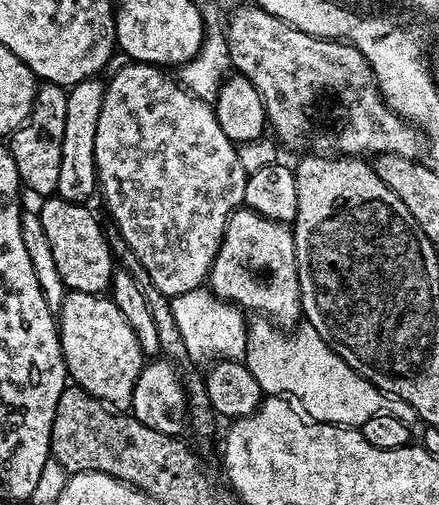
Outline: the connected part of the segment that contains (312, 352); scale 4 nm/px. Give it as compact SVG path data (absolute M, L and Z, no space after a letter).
M256 319L247 326L248 342L246 343L243 362L248 366L250 375L258 379L261 390L268 395L283 395L291 399L313 421L325 421L331 425L346 425L359 427L366 423L366 419L374 419L379 413L394 415L394 419L402 419L402 423L411 426L417 420L416 412L410 407L410 403L399 401L397 397L389 397L374 383L370 383L358 371L354 371L347 365L333 349L326 344L314 331L314 327L304 323L297 333L283 333L283 328L277 327L271 320Z

